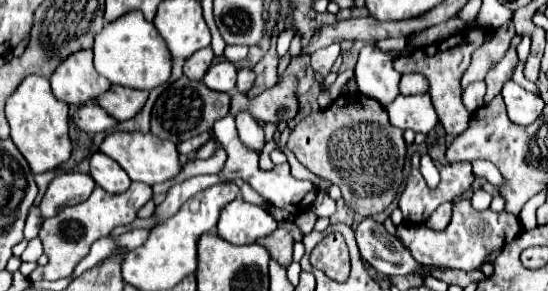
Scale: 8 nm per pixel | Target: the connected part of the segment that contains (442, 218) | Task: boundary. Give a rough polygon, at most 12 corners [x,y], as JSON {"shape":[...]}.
{"shape":[[450,203],[440,205],[426,221],[430,229],[444,229],[452,217]]}

